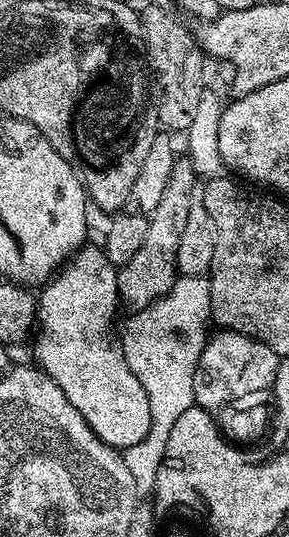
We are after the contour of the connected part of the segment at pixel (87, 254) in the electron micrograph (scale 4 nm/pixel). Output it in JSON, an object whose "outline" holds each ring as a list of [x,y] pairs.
{"outline":[[[83,246],[77,255],[73,256],[41,288],[42,292],[36,295],[36,334],[34,339],[34,355],[37,366],[45,371],[76,409],[84,421],[109,447],[125,449],[136,445],[148,435],[152,425],[152,411],[148,405],[148,395],[144,387],[126,364],[121,350],[110,340],[110,326],[114,323],[114,310],[120,307],[120,298],[117,289],[117,275],[119,268],[106,256],[101,246]]]}

